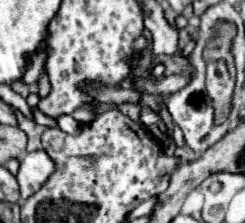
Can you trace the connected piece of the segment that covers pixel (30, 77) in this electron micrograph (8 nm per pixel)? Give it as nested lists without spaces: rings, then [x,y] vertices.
[[[42,47],[42,50],[37,54],[37,56],[35,55],[33,57],[32,65],[27,69],[27,71],[25,71],[25,73],[23,73],[23,75],[21,75],[21,79],[19,79],[19,81],[21,81],[21,83],[25,83],[25,85],[37,83],[37,79],[39,79],[39,77],[41,77],[41,73],[43,73],[41,65],[43,65],[46,56],[47,53],[45,53],[45,47]]]

